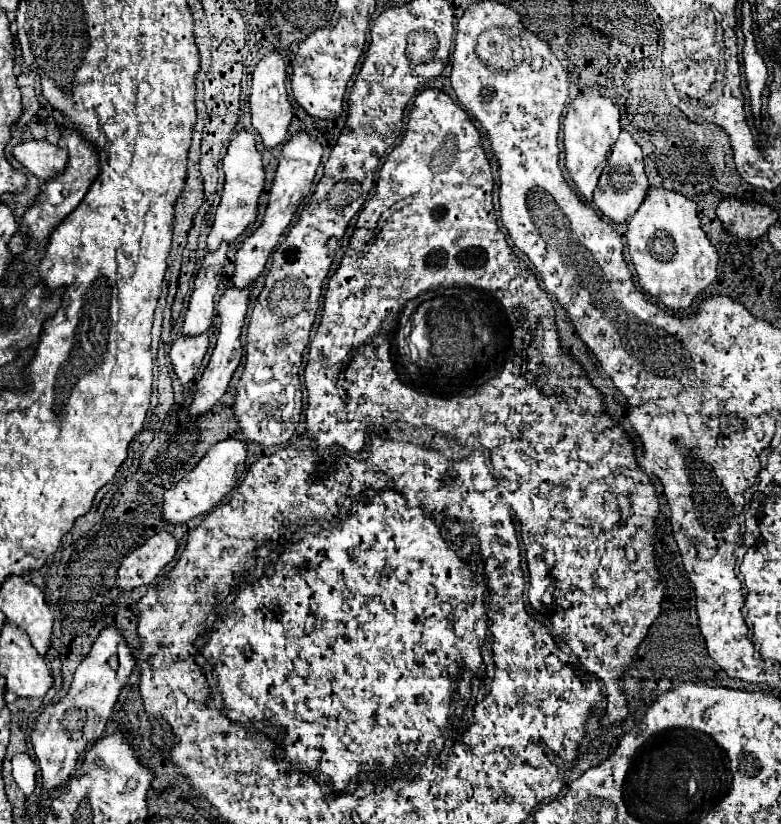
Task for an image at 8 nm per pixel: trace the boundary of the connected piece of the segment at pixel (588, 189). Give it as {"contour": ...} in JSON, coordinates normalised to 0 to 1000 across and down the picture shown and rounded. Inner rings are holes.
{"contour":[[[746,114],[729,126],[726,141],[721,146],[721,172],[723,172],[726,209],[729,209],[729,216],[739,226],[739,233],[752,245],[757,245],[757,240],[759,240],[759,233],[764,228],[764,218],[772,209],[772,201],[777,201],[782,180],[787,177],[793,160],[795,160],[793,133],[780,119],[767,117],[767,114]]]}

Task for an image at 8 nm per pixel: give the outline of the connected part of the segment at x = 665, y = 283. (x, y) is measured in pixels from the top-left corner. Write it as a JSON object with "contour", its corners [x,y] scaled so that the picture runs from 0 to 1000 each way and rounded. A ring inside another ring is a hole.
{"contour":[[[831,228],[826,245],[805,267],[803,299],[818,345],[849,374],[882,376],[887,364],[918,337],[918,303],[905,291],[892,265],[892,248],[869,233]]]}

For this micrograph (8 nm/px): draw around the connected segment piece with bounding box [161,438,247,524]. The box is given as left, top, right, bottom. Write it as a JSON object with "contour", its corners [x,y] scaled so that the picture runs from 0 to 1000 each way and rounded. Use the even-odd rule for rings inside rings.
{"contour":[[[293,532],[275,539],[245,573],[239,573],[219,595],[211,597],[206,609],[206,631],[214,636],[234,636],[250,626],[265,624],[278,617],[283,607],[298,595],[303,580],[314,573],[314,556],[316,541],[309,534]]]}

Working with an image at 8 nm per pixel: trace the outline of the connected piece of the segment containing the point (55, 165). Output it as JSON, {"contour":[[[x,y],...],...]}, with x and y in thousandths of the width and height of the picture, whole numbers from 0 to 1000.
{"contour":[[[60,170],[27,172],[17,180],[17,189],[24,199],[35,204],[35,209],[52,218],[73,214],[86,199],[86,182],[68,177]]]}

